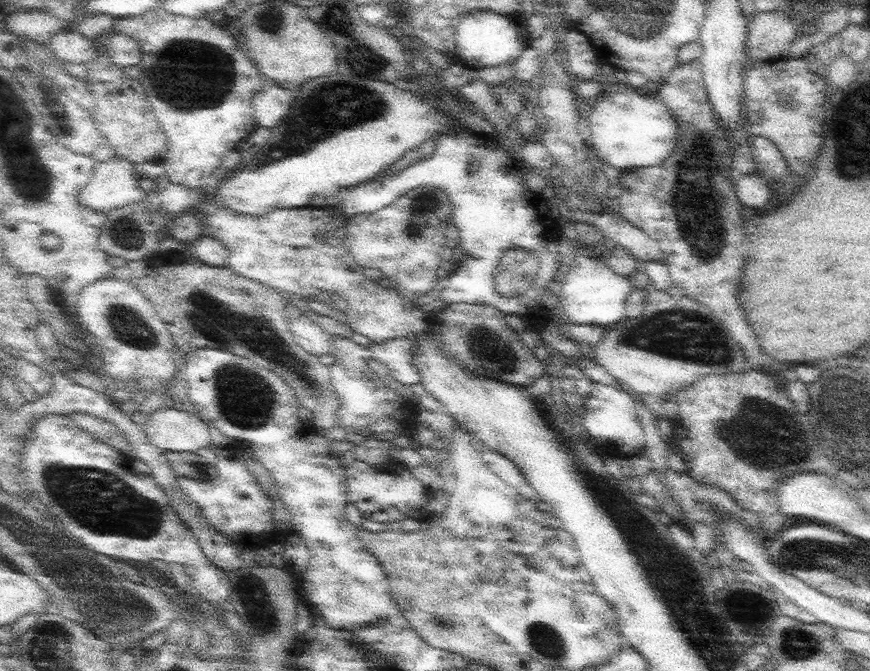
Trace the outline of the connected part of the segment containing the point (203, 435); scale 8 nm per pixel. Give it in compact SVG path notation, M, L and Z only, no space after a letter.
M175 405L156 410L143 430L152 446L160 451L197 453L211 446L210 425L202 416L189 414Z

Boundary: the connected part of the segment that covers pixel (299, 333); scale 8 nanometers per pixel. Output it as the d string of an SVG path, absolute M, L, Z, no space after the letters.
M306 316L296 318L291 324L293 339L310 354L324 356L331 347L331 334Z

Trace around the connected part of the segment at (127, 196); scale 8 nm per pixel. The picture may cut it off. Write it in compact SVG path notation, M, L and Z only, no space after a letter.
M115 156L97 163L92 178L80 191L78 202L89 208L94 216L145 199L140 188L142 177L134 170L134 162Z

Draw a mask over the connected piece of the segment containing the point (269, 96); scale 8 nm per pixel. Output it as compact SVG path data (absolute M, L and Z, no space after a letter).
M262 86L262 90L252 98L258 124L269 129L278 126L288 116L294 96L296 92L282 86Z

